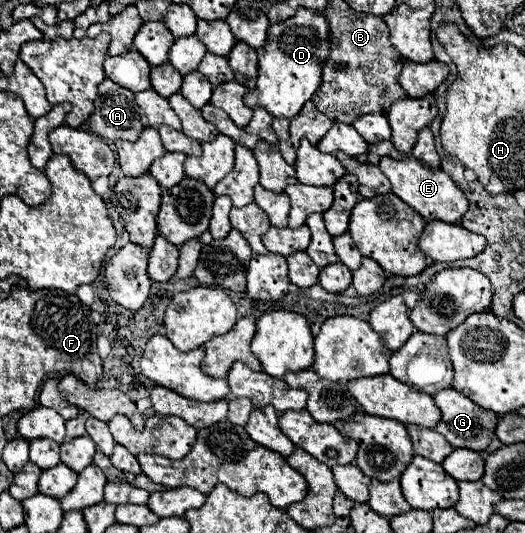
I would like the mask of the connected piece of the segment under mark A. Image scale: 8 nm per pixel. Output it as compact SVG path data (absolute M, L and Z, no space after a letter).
M106 78L100 84L94 112L88 118L90 130L104 140L130 140L140 138L144 126L138 118L138 104L132 90L126 90Z

